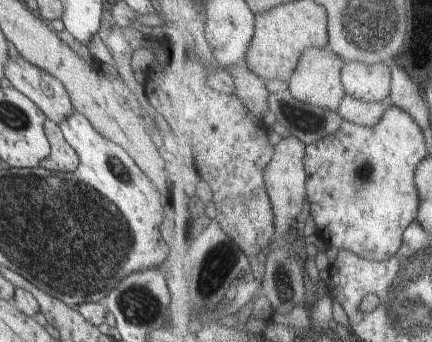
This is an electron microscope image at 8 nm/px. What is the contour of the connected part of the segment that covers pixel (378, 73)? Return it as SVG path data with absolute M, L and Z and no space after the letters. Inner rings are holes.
M350 62L343 71L349 95L369 102L389 101L393 92L394 72L390 63Z

